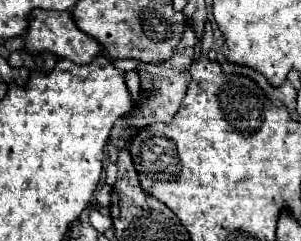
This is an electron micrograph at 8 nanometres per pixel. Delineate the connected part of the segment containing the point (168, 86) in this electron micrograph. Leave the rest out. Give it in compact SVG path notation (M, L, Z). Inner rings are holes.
M187 20L185 22L185 32L183 32L183 38L179 40L179 46L175 48L175 54L167 60L167 62L141 62L137 66L137 72L141 76L141 98L137 102L139 110L137 114L133 116L133 120L117 120L113 130L111 130L111 142L119 148L125 146L125 142L119 142L119 138L123 140L123 130L127 126L135 126L135 128L143 128L147 124L153 124L153 122L171 122L171 118L175 116L175 110L179 110L183 98L185 98L185 90L191 82L191 72L189 72L189 66L193 62L193 54L195 54L195 44L197 44L197 34L193 30L193 22Z

